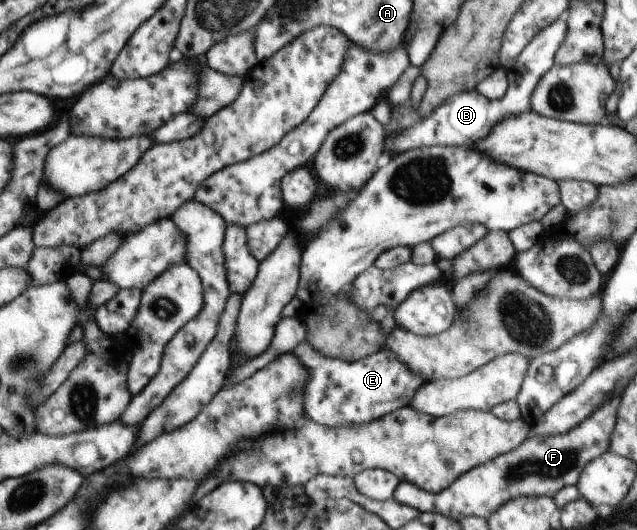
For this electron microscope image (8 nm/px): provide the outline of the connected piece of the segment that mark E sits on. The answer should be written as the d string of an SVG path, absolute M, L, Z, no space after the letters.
M306 341L300 342L288 354L294 354L308 370L308 382L303 384L304 402L308 408L306 416L328 428L366 426L398 408L410 407L414 394L425 383L424 378L416 376L385 347L357 361L324 356Z

